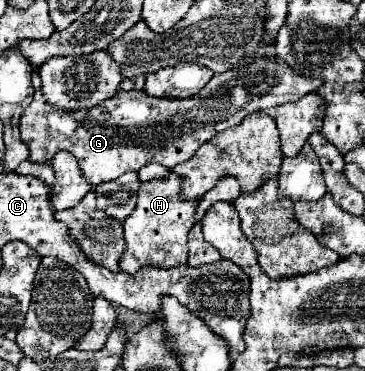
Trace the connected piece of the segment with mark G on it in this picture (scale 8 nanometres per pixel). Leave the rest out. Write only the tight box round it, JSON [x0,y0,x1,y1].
[20,57,322,187]

